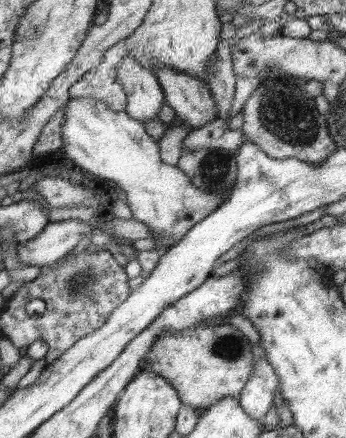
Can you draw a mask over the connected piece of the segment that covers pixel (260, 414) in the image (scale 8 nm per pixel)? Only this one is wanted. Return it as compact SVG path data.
M257 358L254 361L254 376L247 381L238 401L251 418L263 420L273 408L275 392L279 392L281 386L282 381L274 366L263 358Z

